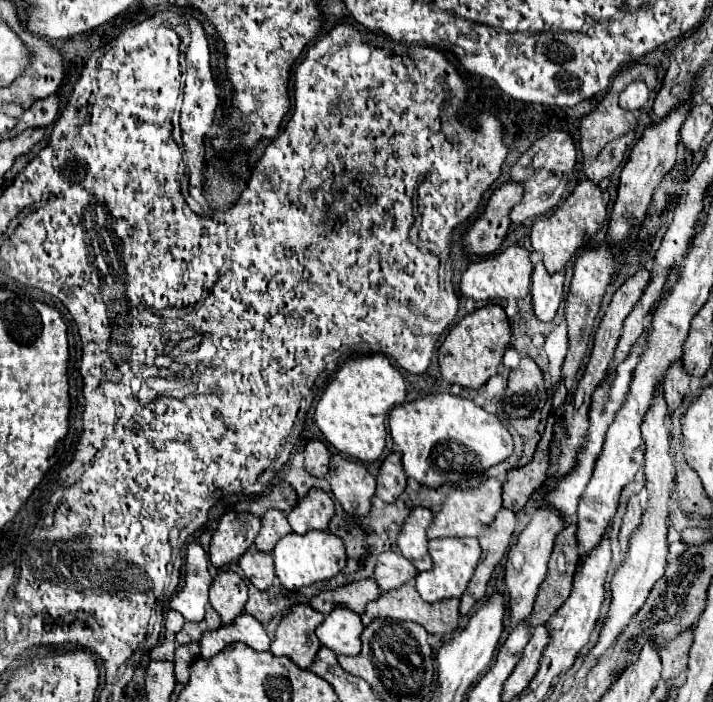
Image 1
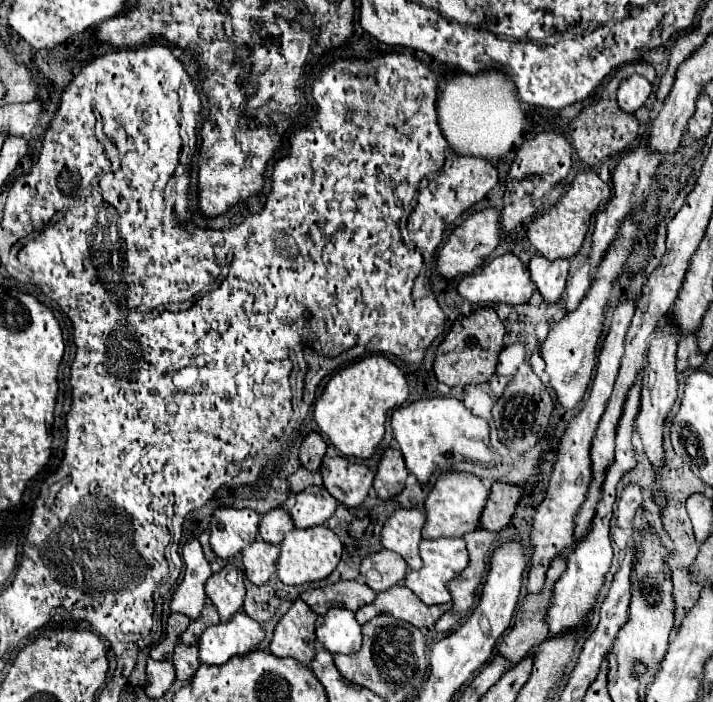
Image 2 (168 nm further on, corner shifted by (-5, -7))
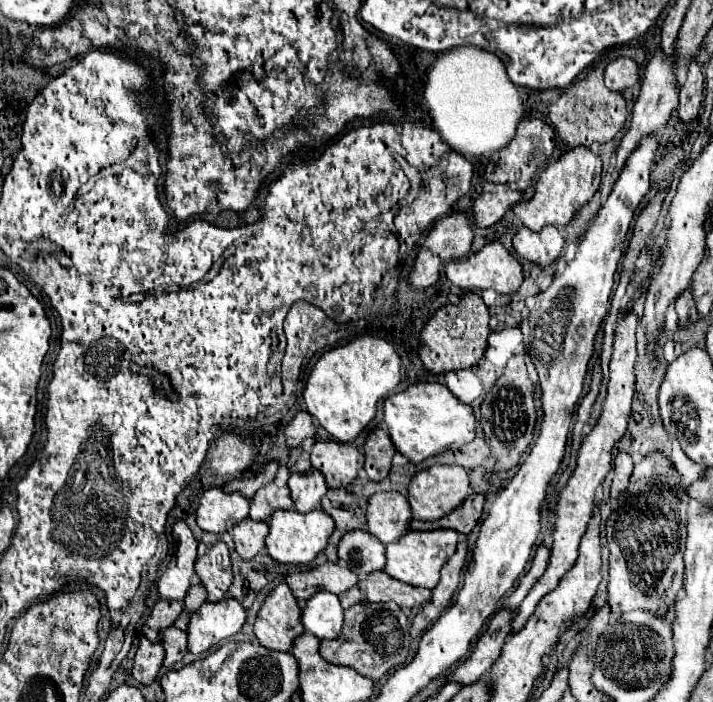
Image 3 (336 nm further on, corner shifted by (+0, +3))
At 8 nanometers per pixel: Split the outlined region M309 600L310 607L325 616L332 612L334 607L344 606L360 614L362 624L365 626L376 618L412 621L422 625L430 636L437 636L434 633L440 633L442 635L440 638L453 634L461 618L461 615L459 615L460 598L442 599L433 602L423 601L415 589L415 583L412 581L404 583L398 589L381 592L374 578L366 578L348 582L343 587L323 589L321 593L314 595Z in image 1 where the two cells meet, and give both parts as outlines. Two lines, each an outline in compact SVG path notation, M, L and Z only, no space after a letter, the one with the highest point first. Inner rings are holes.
M366 578L348 582L343 587L335 589L323 589L321 593L314 595L309 600L310 607L323 615L328 615L334 607L344 606L355 613L362 614L363 609L381 595L374 578Z
M409 581L391 591L381 592L381 595L374 601L367 603L360 614L362 624L370 624L376 618L390 618L395 620L412 621L418 623L428 631L430 636L437 636L434 633L440 633L440 638L448 637L455 632L458 627L461 615L459 615L460 598L442 599L440 601L426 602L422 600L420 594L415 589L415 583Z

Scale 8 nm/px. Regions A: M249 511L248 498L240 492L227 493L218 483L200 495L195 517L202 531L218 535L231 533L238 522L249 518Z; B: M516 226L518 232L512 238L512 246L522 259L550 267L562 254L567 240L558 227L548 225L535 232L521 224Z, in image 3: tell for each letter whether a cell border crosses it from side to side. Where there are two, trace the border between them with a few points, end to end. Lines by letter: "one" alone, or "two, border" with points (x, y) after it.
A: one
B: one

